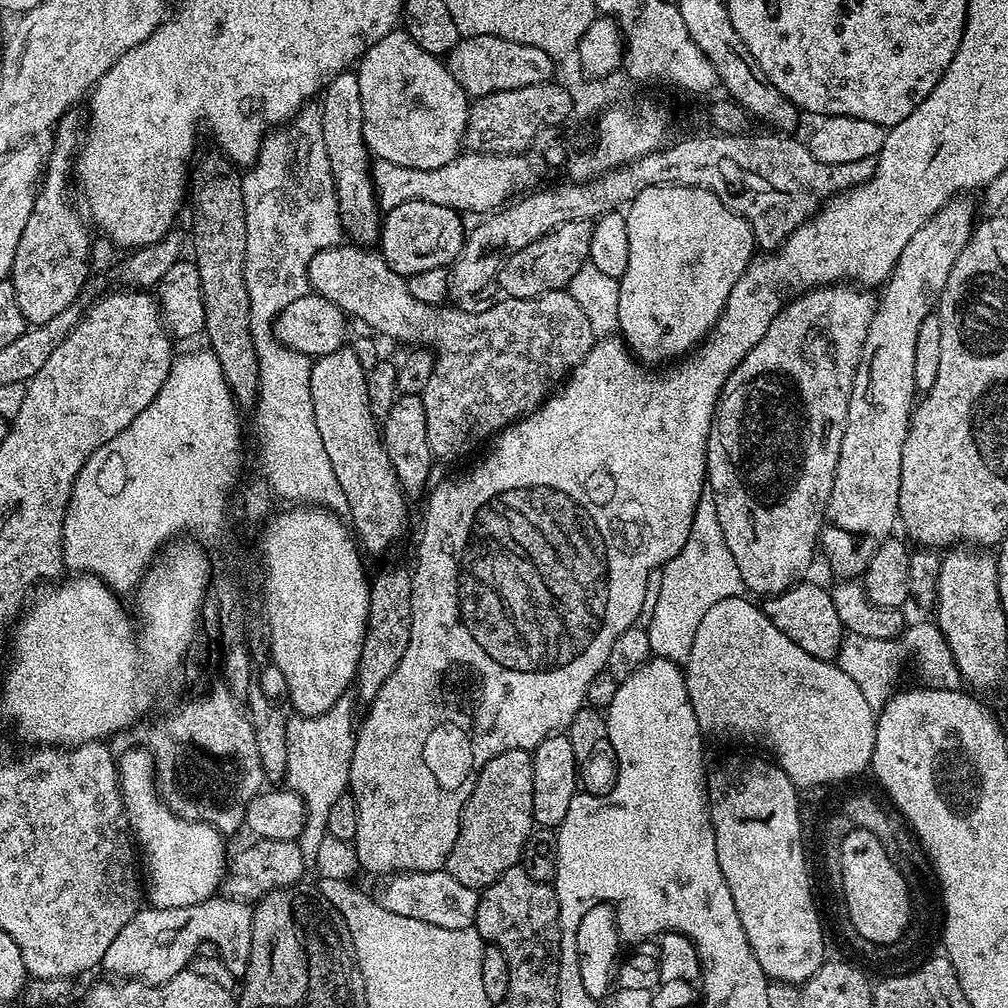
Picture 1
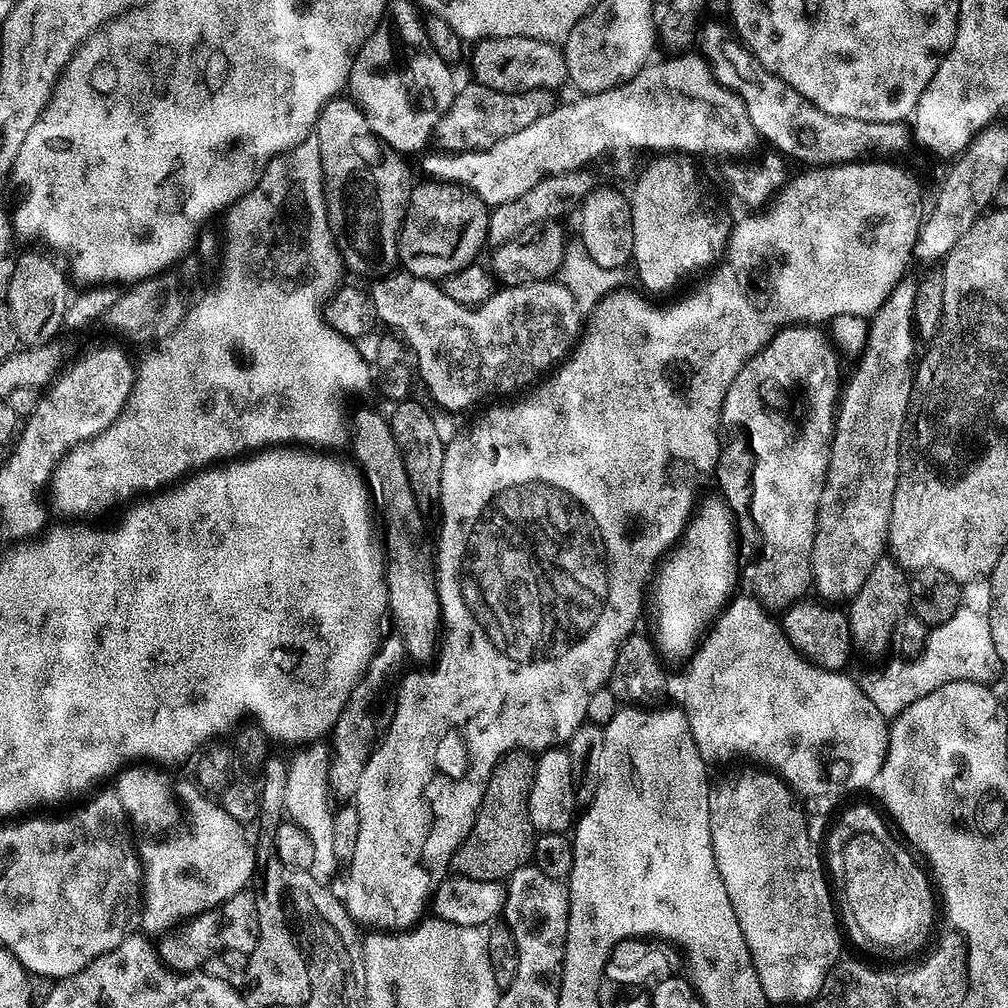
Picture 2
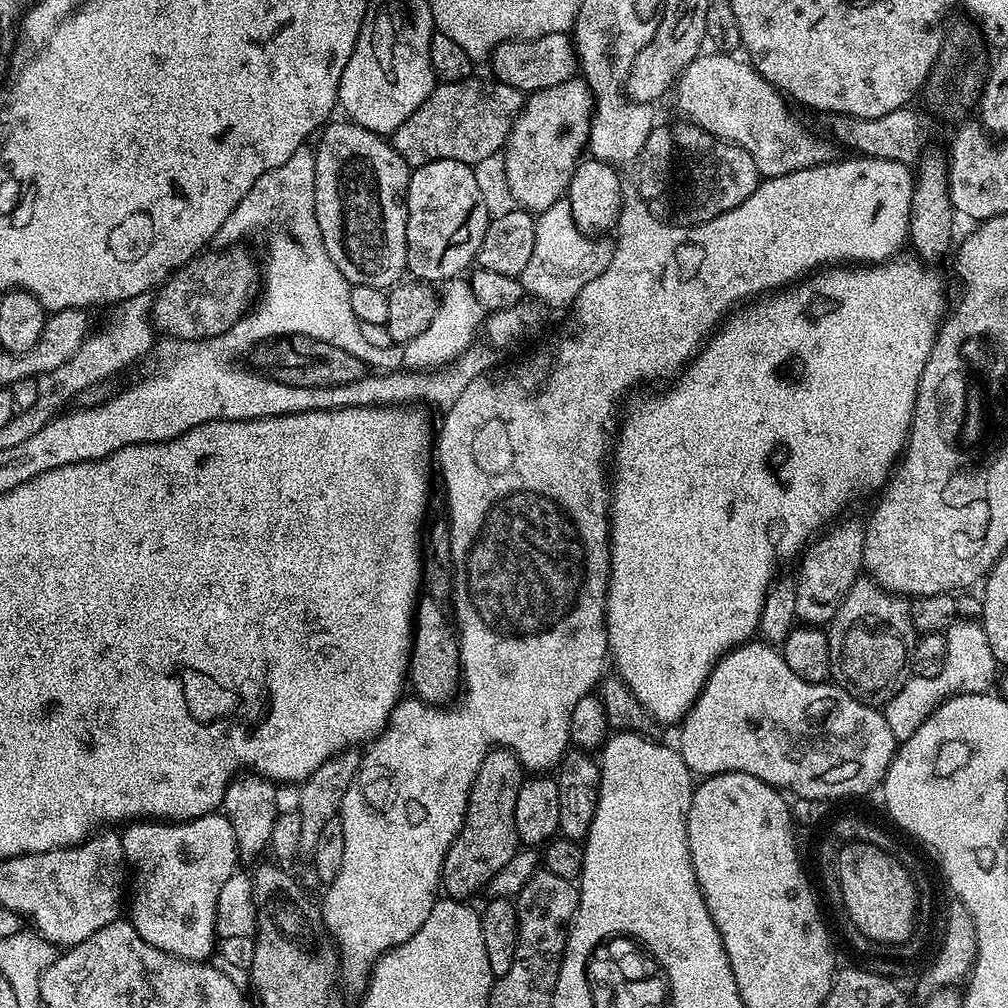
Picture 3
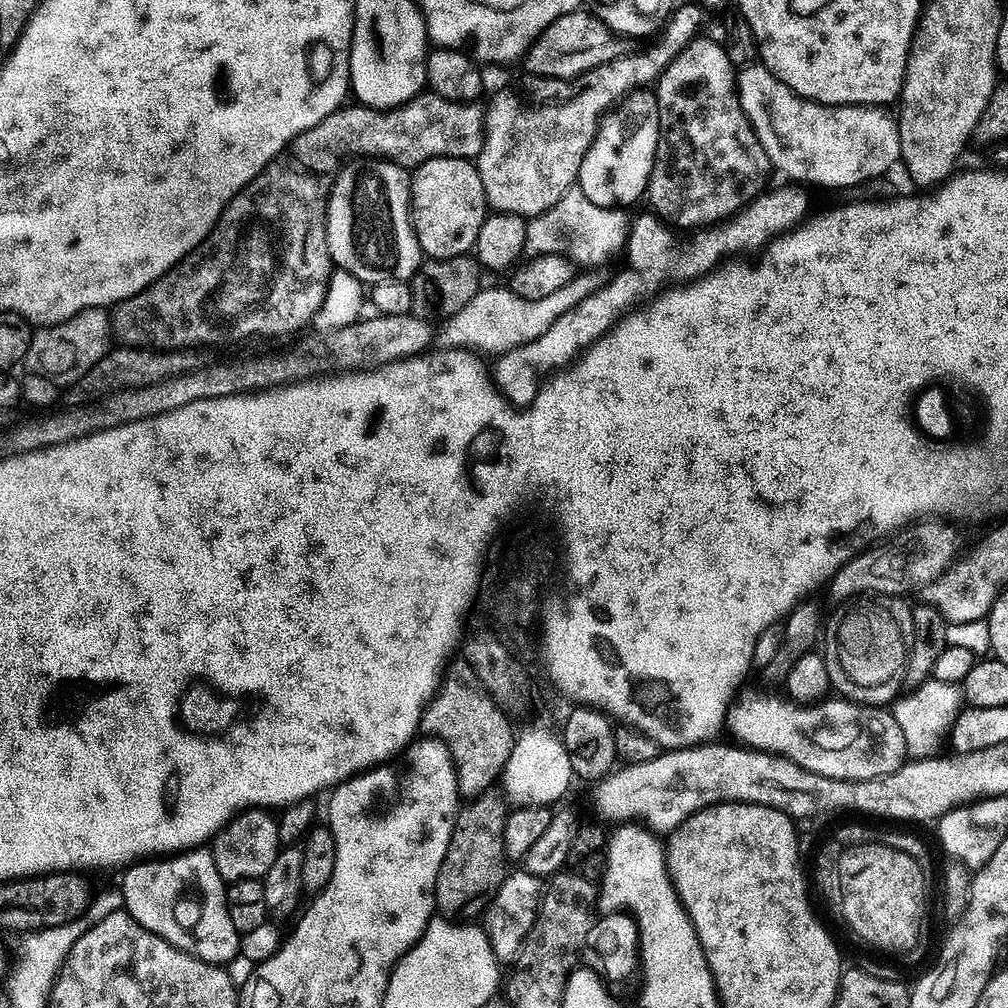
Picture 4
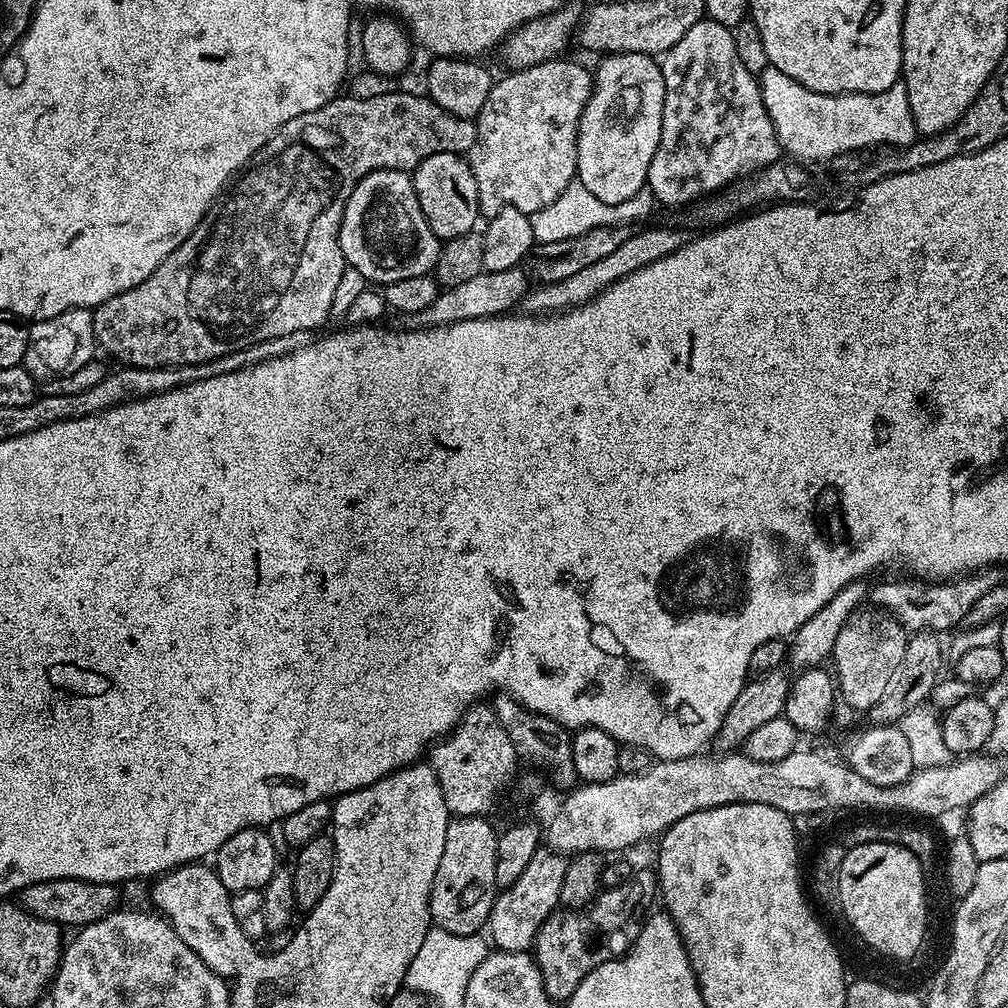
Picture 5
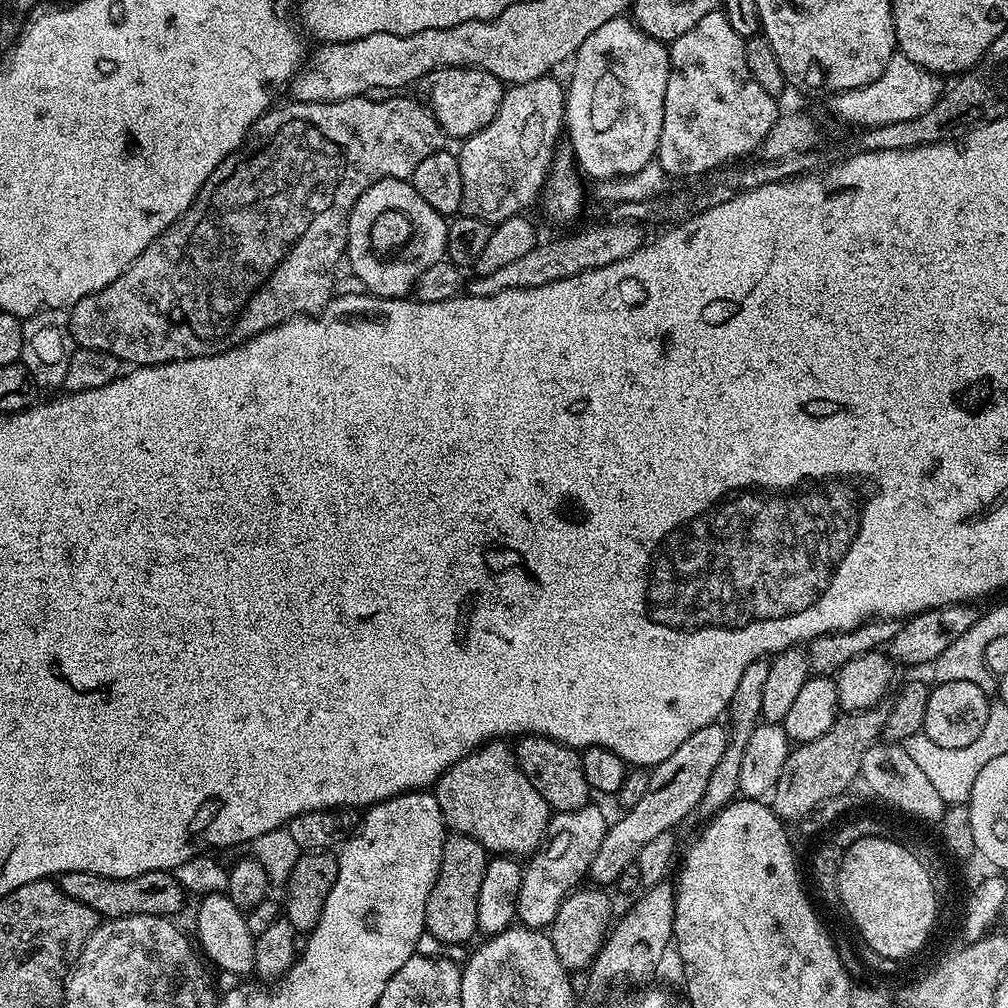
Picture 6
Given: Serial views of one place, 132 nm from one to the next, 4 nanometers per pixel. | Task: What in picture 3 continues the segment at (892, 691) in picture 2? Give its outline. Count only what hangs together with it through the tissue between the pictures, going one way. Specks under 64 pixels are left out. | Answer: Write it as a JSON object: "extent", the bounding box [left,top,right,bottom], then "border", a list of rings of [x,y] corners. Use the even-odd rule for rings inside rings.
{"extent":[882,619,998,742],"border":[[[957,619],[956,623],[948,629],[948,653],[944,659],[942,670],[933,676],[913,675],[890,698],[888,704],[883,705],[882,711],[886,718],[886,726],[890,726],[898,742],[917,732],[922,722],[930,718],[935,708],[950,696],[961,696],[962,694],[974,694],[975,692],[992,692],[998,680],[998,661],[994,650],[990,650],[990,642],[984,633],[983,623],[972,620]]]}

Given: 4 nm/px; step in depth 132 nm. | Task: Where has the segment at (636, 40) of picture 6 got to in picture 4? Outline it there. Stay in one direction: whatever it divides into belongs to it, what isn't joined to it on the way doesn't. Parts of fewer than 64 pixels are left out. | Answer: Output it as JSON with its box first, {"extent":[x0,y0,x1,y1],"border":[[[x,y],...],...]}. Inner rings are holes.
{"extent":[578,90,660,209],"border":[[[637,90],[629,93],[602,121],[586,158],[582,158],[578,186],[590,202],[607,208],[627,209],[648,190],[648,175],[656,161],[656,143],[660,140],[660,115],[656,105],[656,93],[652,90]]]}

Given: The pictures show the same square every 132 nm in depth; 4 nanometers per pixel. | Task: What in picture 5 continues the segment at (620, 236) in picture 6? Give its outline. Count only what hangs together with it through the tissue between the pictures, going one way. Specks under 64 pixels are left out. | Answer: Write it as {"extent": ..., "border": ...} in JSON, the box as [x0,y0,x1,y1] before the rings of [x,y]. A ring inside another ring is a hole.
{"extent":[410,267,530,328],"border":[[[523,267],[511,268],[510,270],[498,270],[497,272],[479,272],[467,282],[458,282],[458,286],[444,288],[418,314],[410,317],[411,323],[426,328],[437,328],[443,324],[477,320],[487,316],[499,316],[509,313],[514,304],[519,305],[530,291],[530,277]]]}

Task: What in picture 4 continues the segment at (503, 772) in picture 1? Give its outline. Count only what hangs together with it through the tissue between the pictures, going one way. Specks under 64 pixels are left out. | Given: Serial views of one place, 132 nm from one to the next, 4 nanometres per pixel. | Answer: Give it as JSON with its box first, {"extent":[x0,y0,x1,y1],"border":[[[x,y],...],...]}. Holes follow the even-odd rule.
{"extent":[436,790,510,922],"border":[[[489,790],[471,797],[456,814],[450,846],[446,846],[446,858],[442,858],[436,879],[436,907],[441,917],[457,922],[471,921],[479,912],[481,915],[498,886],[502,886],[506,875],[504,831],[510,808],[494,793]]]}

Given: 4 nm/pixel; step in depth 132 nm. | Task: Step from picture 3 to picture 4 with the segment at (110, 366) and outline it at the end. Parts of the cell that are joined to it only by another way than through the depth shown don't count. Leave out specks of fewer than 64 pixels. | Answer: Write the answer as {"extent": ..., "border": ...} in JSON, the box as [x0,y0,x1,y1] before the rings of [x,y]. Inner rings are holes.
{"extent":[23,308,114,386],"border":[[[87,308],[61,324],[37,327],[32,333],[32,341],[23,363],[27,371],[42,374],[58,386],[67,386],[86,374],[86,370],[90,370],[94,362],[101,360],[113,344],[114,331],[109,309]]]}

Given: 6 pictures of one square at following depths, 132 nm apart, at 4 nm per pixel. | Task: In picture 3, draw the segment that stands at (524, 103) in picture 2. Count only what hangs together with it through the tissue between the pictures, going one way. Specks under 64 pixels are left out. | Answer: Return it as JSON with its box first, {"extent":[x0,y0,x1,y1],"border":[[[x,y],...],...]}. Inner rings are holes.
{"extent":[390,78,525,169],"border":[[[469,78],[450,82],[449,84],[437,83],[436,89],[398,126],[396,132],[391,133],[390,143],[396,153],[404,159],[409,169],[422,166],[426,162],[438,162],[439,160],[453,160],[463,164],[480,166],[483,160],[488,160],[492,155],[499,153],[508,143],[508,135],[518,118],[518,114],[524,109],[525,93],[518,91],[514,86],[506,86],[501,80],[487,78],[488,80],[476,80]]]}

